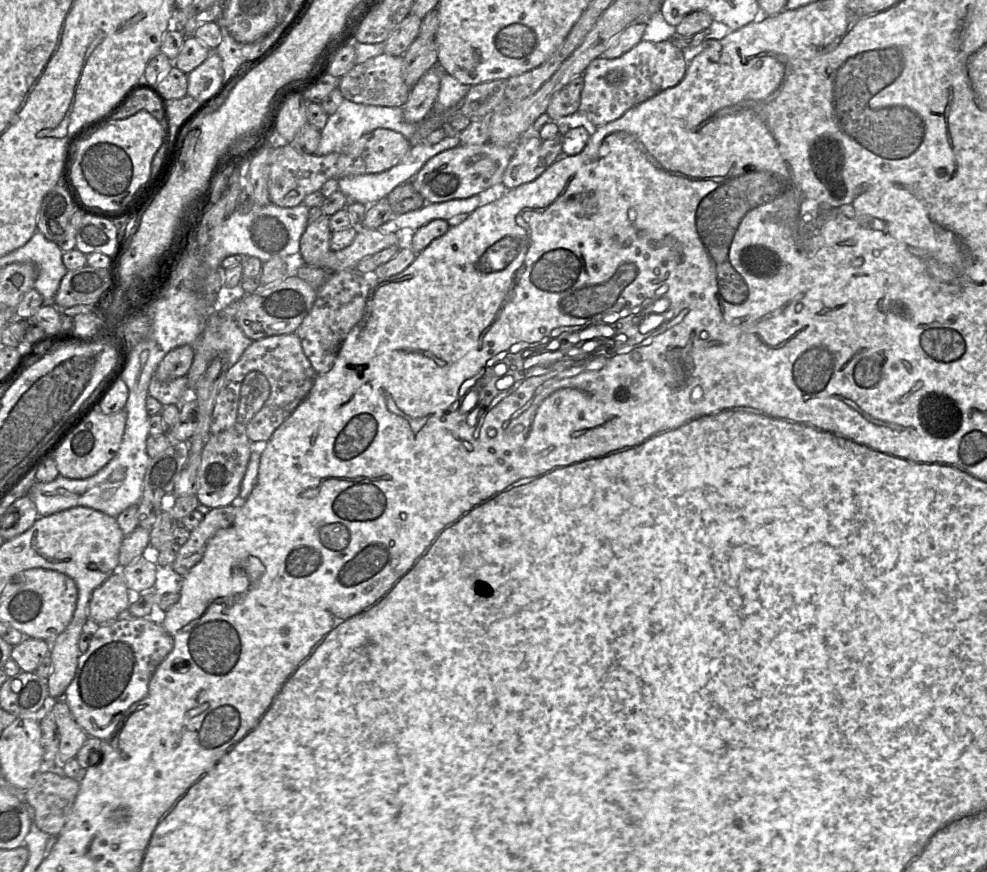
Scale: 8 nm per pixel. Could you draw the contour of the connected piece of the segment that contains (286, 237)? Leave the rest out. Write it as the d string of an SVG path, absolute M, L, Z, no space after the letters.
M247 196L247 200L216 228L209 243L206 264L212 270L218 270L222 260L230 255L254 256L264 263L273 257L285 258L299 253L300 238L308 224L308 212L309 208L303 203L295 207L280 207L273 203L260 206Z

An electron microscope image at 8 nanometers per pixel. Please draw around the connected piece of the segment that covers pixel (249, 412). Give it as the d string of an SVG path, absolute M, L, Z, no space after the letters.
M295 333L273 335L255 340L240 359L224 374L219 388L210 423L210 433L231 430L247 434L251 442L267 442L274 431L291 415L311 390L316 373L303 352L300 339Z

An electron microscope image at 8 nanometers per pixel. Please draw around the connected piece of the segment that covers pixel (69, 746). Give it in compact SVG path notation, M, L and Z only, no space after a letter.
M64 699L49 701L48 708L54 714L60 735L58 764L75 758L88 739L87 733L79 726Z

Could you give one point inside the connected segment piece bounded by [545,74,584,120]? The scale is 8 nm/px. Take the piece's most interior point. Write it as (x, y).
(566, 101)

